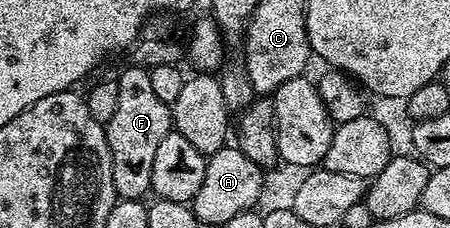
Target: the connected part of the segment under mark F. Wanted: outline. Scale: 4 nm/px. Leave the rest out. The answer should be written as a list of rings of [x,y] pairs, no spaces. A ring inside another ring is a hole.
[[[143,67],[134,68],[118,74],[117,112],[105,126],[109,155],[113,163],[113,187],[116,194],[125,201],[137,201],[151,193],[153,158],[157,156],[157,146],[173,129],[171,107],[157,99],[150,72]]]

